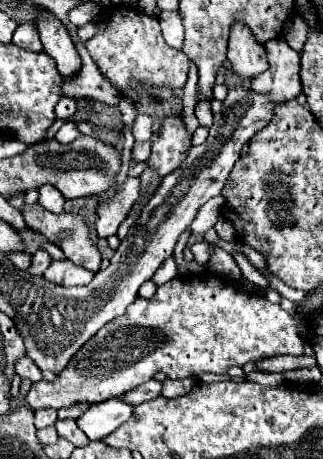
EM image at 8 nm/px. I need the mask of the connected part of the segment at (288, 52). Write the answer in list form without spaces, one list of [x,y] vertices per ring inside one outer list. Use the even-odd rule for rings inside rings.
[[[271,39],[265,43],[269,69],[257,79],[251,79],[251,91],[267,95],[273,103],[285,103],[301,93],[299,81],[299,53],[293,51],[287,41]]]

